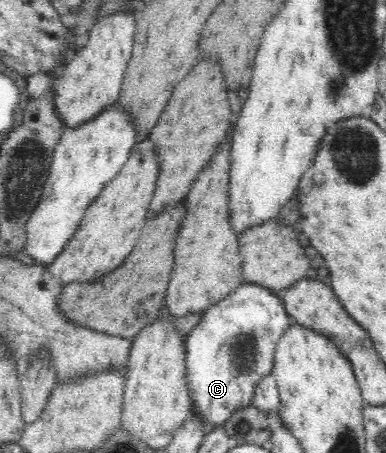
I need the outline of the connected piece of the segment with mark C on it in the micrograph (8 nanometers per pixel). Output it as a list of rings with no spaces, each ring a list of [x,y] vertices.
[[[246,282],[202,313],[199,325],[186,336],[186,380],[194,413],[198,413],[206,424],[206,433],[213,427],[222,426],[238,409],[253,405],[252,398],[258,382],[273,370],[277,343],[293,324],[293,319],[285,311],[283,301],[277,293],[264,286]]]

